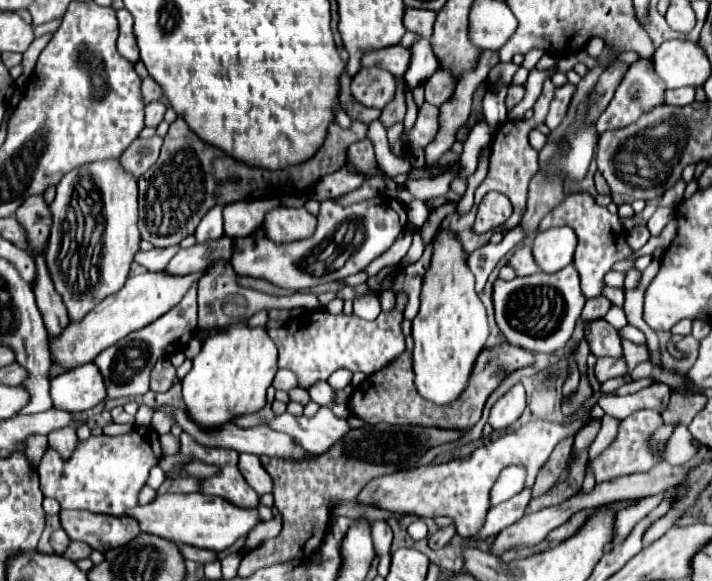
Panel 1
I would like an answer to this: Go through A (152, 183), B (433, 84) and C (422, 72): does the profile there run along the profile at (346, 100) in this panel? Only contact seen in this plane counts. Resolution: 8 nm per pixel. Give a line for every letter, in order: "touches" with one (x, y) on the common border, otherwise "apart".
A: touches (360, 121)
B: apart
C: apart

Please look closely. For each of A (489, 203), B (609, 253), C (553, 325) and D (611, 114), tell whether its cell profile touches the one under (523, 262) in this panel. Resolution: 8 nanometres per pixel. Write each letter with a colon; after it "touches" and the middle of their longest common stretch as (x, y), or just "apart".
A: apart
B: apart
C: touches (528, 275)
D: apart

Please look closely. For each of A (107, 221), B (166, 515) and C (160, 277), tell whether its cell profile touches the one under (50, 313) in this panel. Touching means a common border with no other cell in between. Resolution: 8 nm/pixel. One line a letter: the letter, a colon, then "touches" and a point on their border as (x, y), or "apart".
A: touches (54, 287)
B: apart
C: touches (61, 332)

